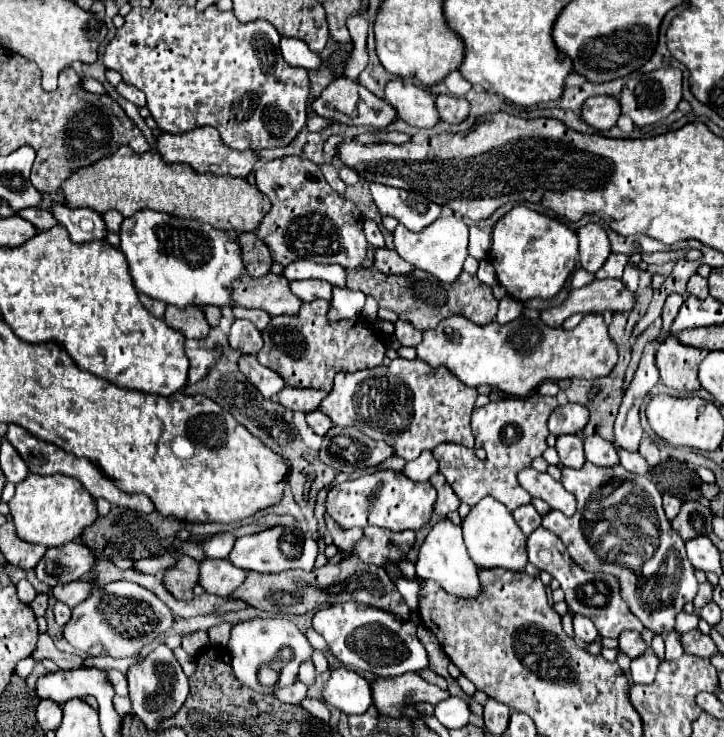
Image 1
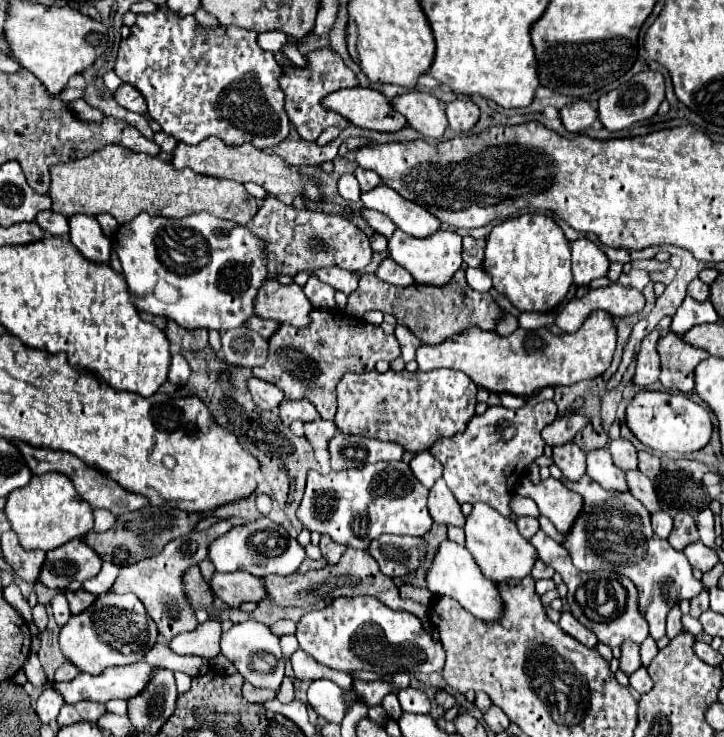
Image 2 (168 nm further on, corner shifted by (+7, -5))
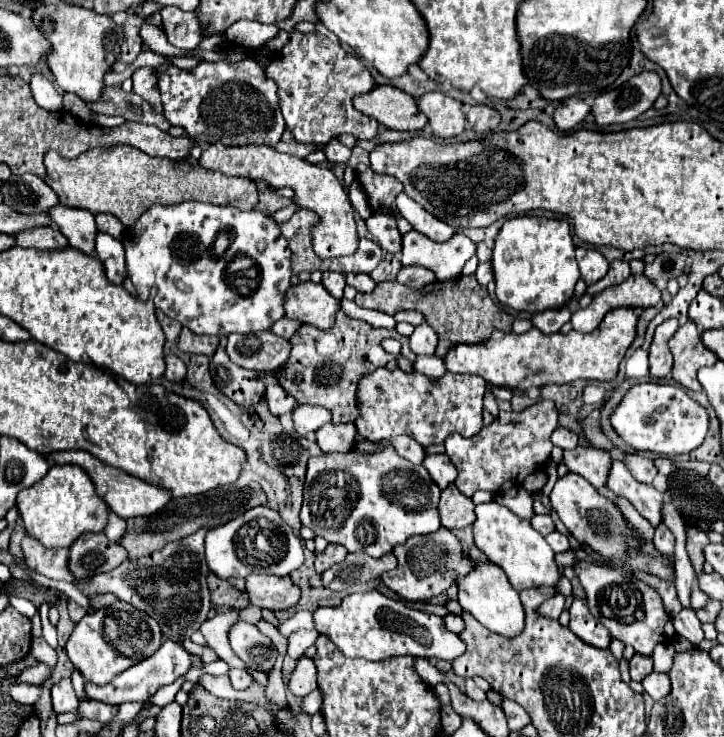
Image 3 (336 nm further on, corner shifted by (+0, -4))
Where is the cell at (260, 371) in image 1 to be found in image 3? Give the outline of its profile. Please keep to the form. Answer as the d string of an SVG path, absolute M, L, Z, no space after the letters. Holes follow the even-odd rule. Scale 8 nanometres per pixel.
M268 384L266 386L266 402L268 402L268 408L272 414L280 416L280 414L286 414L286 412L292 412L294 406L298 404L294 400L294 396L286 394L278 384Z

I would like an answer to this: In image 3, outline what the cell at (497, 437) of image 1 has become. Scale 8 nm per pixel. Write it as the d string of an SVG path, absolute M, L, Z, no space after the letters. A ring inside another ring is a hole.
M542 400L522 412L500 412L492 424L484 426L476 436L464 438L450 434L444 442L446 454L458 470L456 488L472 498L474 492L486 490L490 494L502 494L514 486L522 486L526 476L542 470L552 452L552 432L558 426L558 410L552 400Z

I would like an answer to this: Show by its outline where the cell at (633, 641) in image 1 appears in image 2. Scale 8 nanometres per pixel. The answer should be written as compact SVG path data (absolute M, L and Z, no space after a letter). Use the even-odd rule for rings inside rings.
M625 641L621 645L621 659L619 659L619 669L623 673L631 673L631 671L637 671L641 667L641 659L639 659L639 645L631 643L631 641Z

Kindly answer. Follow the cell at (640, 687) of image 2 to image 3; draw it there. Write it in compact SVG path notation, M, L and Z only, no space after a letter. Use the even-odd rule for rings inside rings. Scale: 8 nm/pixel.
M650 672L650 674L642 680L642 686L644 686L646 694L650 694L654 700L662 700L662 698L670 692L670 678L668 678L668 674Z

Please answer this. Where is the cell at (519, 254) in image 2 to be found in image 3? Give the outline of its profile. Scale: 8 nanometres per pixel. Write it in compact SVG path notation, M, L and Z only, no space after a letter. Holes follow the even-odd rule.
M510 218L500 228L492 252L496 296L502 304L536 314L548 308L562 308L574 296L580 270L574 258L574 242L566 218Z

